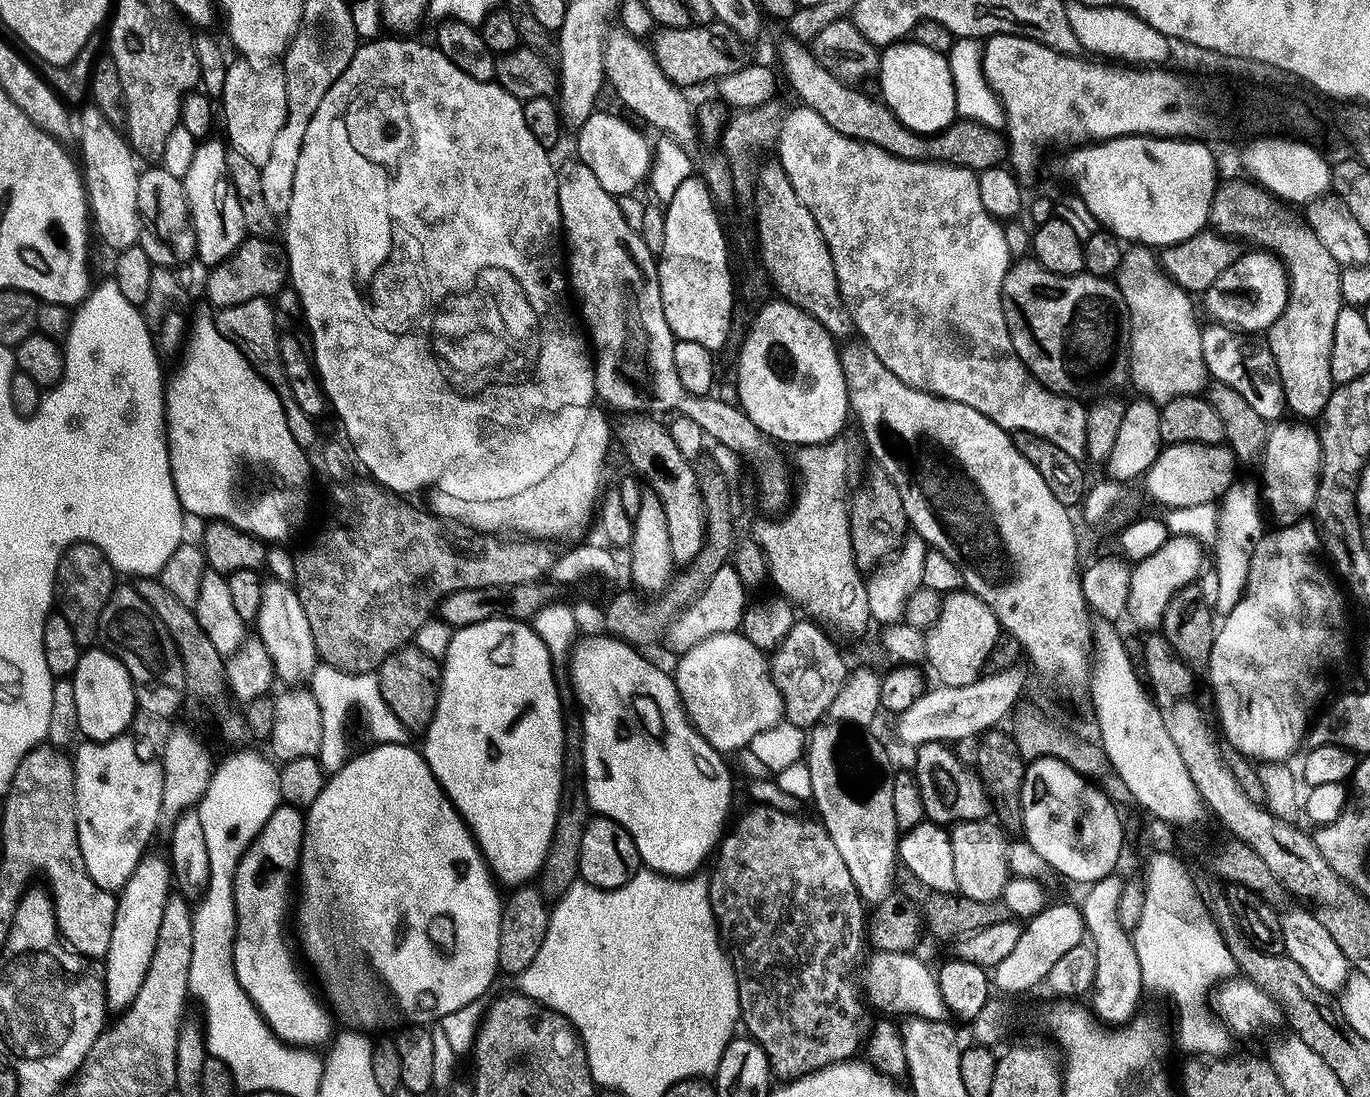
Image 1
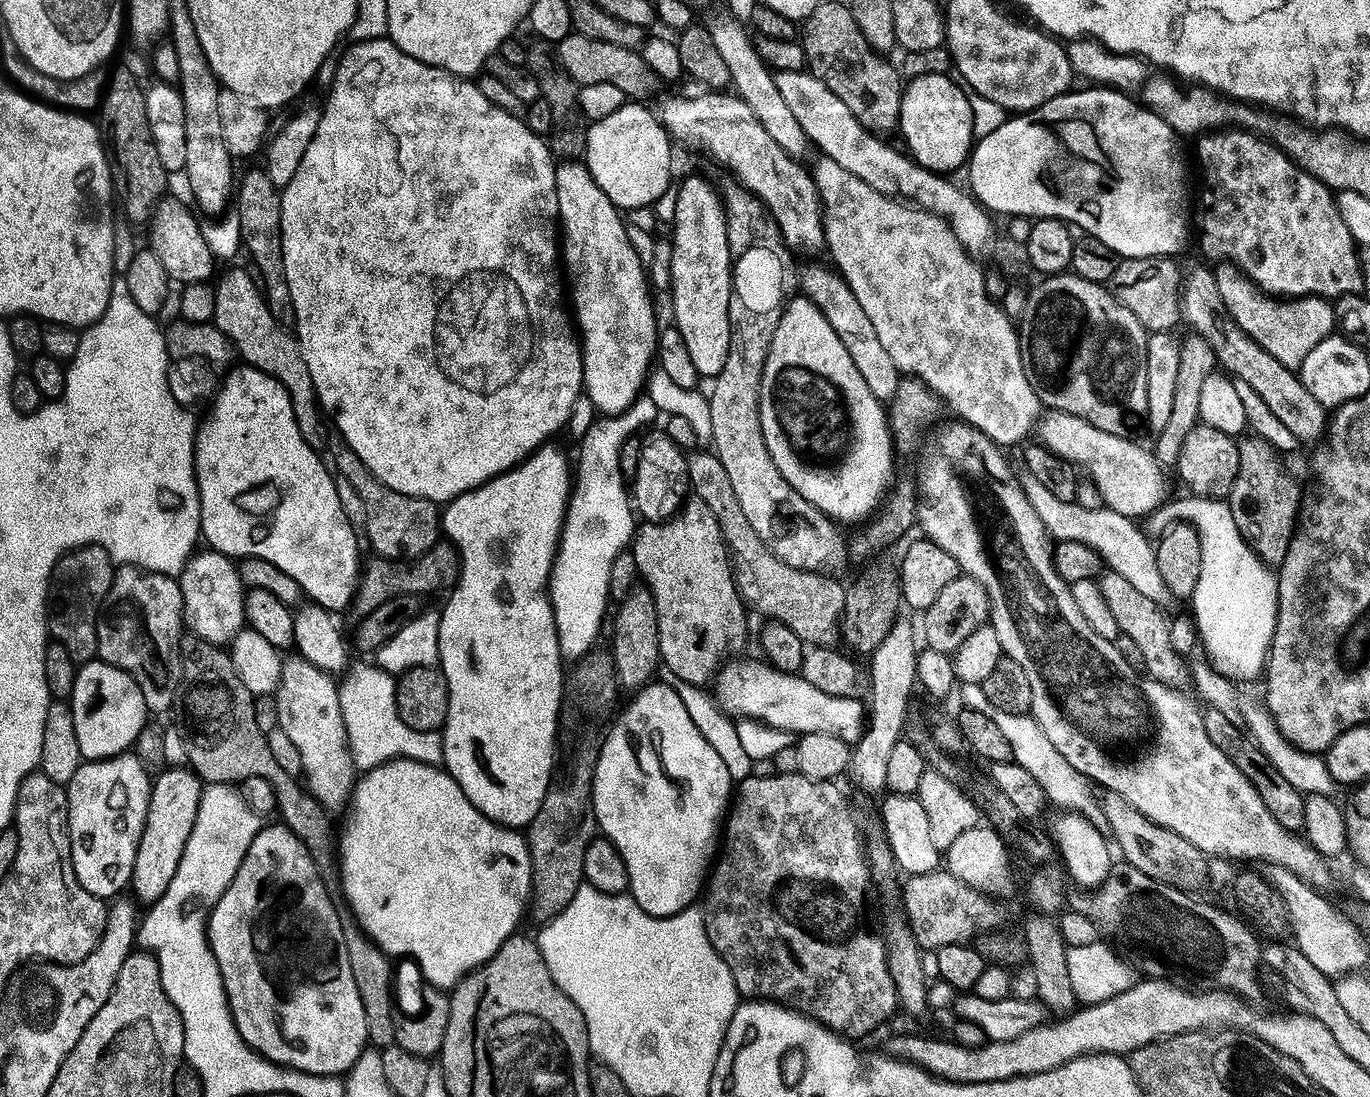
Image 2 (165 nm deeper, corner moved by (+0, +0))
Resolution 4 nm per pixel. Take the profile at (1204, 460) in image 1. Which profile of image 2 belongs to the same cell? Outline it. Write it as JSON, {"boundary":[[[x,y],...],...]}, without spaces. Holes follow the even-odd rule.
{"boundary":[[[1053,411],[1043,417],[1038,426],[1039,432],[1039,439],[1045,448],[1067,460],[1087,479],[1092,480],[1101,495],[1103,507],[1123,516],[1144,518],[1163,504],[1169,495],[1164,485],[1165,469],[1149,449],[1147,452],[1142,445],[1135,444],[1135,439],[1106,434],[1106,430],[1090,426],[1090,422],[1074,418],[1074,414]]]}

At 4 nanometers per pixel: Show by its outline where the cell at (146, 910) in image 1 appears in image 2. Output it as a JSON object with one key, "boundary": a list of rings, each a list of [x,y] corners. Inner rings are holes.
{"boundary":[[[168,766],[163,770],[165,772],[160,777],[152,780],[146,822],[138,842],[138,854],[134,854],[134,870],[130,881],[131,895],[144,906],[151,906],[158,898],[162,898],[170,881],[174,879],[178,862],[182,862],[182,854],[190,838],[190,830],[194,830],[194,818],[198,814],[202,791],[202,781],[191,768]]]}

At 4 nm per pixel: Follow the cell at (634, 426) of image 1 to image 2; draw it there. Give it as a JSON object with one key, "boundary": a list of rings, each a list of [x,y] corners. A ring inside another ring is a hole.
{"boundary":[[[685,499],[671,519],[660,523],[641,523],[630,545],[639,579],[654,598],[658,610],[658,646],[663,667],[685,682],[707,685],[729,658],[735,657],[748,644],[748,616],[734,575],[730,549],[718,518],[706,502]]]}

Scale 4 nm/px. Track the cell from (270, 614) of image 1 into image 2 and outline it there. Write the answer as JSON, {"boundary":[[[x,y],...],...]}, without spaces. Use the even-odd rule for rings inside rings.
{"boundary":[[[303,656],[293,657],[293,660],[285,659],[280,666],[280,685],[274,693],[276,722],[298,750],[307,791],[325,810],[343,809],[354,787],[354,765],[344,733],[338,684],[329,673],[318,670],[318,666]]]}

